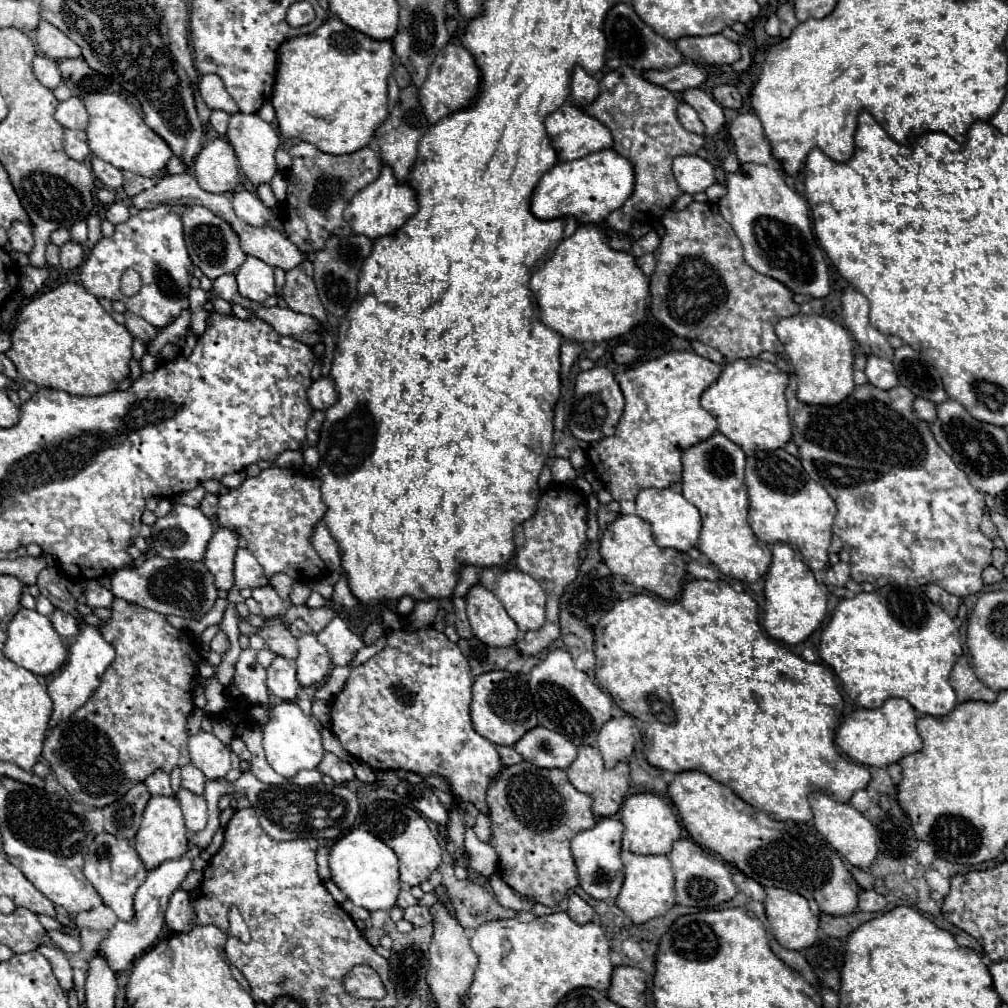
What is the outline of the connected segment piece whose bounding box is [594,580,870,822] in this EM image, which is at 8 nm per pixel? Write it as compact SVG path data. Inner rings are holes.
M690 580L686 582L686 588L682 590L682 596L674 602L666 602L662 598L654 598L650 594L636 594L630 596L628 600L620 600L614 604L612 610L608 610L600 622L594 628L594 652L596 652L596 682L598 686L606 688L614 702L632 718L642 722L644 730L644 740L648 740L648 754L646 760L650 766L668 770L668 772L686 772L686 770L698 770L708 774L712 780L730 786L736 796L740 796L744 802L754 806L756 810L768 814L774 820L794 820L794 822L808 822L812 818L810 806L808 806L808 794L814 790L822 790L830 794L838 802L848 802L850 796L866 788L870 780L868 768L862 764L856 764L842 756L836 750L834 744L834 730L838 726L844 700L838 692L836 678L830 668L820 666L820 664L810 664L802 660L800 656L794 656L774 640L770 640L766 634L760 634L758 626L758 604L746 594L746 592L734 592L728 582L716 580Z

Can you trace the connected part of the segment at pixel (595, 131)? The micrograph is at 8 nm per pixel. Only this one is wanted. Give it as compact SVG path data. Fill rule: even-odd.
M564 102L546 118L546 132L560 162L584 158L612 146L610 130L584 114L574 102ZM574 124L580 124L580 130Z

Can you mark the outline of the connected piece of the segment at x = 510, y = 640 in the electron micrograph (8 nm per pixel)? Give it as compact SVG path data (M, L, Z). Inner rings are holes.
M472 586L466 604L472 634L480 642L486 642L486 646L512 646L516 642L520 630L490 590Z

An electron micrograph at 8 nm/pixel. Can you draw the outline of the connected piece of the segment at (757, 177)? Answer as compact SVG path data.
M740 164L738 172L726 172L726 188L728 194L718 200L718 210L722 218L734 228L736 236L740 238L744 246L744 260L760 274L766 274L774 280L780 280L786 284L794 294L814 296L822 298L830 292L830 276L828 266L822 248L816 244L810 218L808 218L808 204L804 198L800 198L786 176L780 172L780 168L772 164Z

